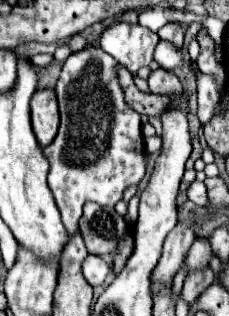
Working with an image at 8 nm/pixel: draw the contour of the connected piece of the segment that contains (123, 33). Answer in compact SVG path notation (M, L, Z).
M114 24L102 32L100 46L118 64L126 66L134 76L140 68L152 62L154 48L158 44L158 34L140 24Z

